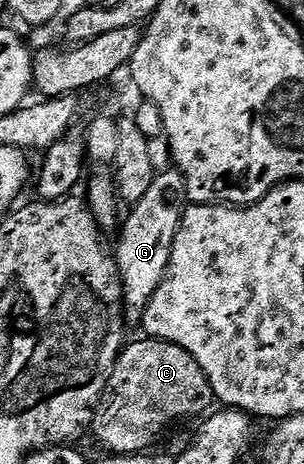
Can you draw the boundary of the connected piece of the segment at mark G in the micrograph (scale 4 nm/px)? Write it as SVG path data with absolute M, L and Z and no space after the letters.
M171 167L163 173L155 173L152 179L152 187L144 191L144 199L136 203L129 210L130 214L125 214L120 225L118 237L118 249L116 245L116 260L118 270L122 276L122 294L124 295L124 307L126 308L126 324L130 327L141 326L144 319L144 311L148 303L152 303L152 295L160 287L160 283L166 274L166 268L172 255L172 243L176 239L176 231L182 222L182 212L186 210L188 198L186 196L186 180L179 169Z

